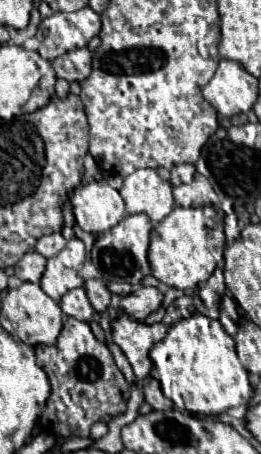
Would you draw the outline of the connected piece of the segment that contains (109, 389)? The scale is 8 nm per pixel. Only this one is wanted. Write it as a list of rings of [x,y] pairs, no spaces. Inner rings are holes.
[[[67,317],[61,335],[53,345],[37,345],[37,365],[47,373],[51,383],[51,395],[43,411],[41,423],[57,437],[89,437],[89,427],[97,421],[109,423],[113,417],[123,415],[127,409],[131,387],[113,361],[107,345],[99,343],[89,323],[75,317]]]

